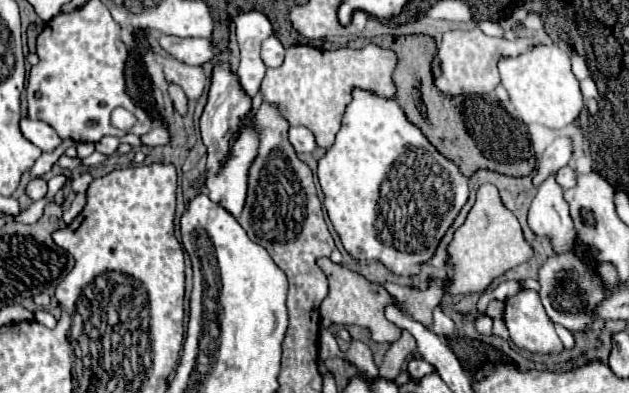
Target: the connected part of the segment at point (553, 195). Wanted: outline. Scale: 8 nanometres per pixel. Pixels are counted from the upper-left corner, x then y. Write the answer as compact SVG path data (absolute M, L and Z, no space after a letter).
M551 174L537 190L533 204L527 214L529 228L537 236L545 236L551 240L555 254L573 252L581 260L589 262L589 254L581 250L581 242L577 238L573 220L569 216L569 206L563 200L563 190L555 182L555 174Z

